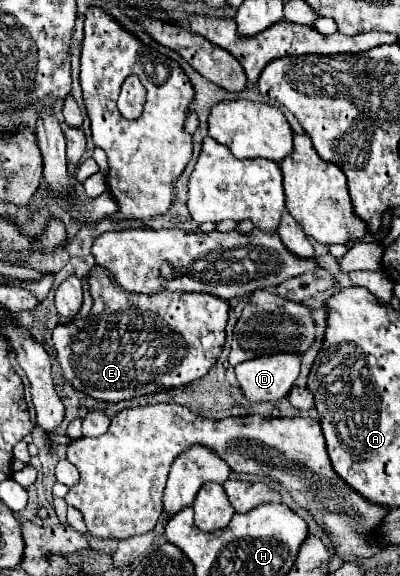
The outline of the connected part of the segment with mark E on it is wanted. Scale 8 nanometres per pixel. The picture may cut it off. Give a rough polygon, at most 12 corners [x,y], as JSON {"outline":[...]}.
{"outline":[[121,289],[53,329],[63,377],[109,403],[189,385],[225,343],[229,303]]}

